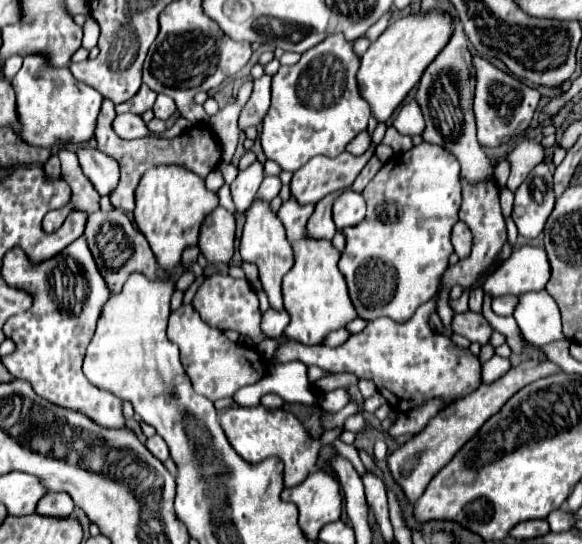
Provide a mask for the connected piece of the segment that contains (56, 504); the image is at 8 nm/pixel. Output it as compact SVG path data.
M47 493L39 503L37 503L37 513L45 517L71 517L73 513L73 501L67 493Z

